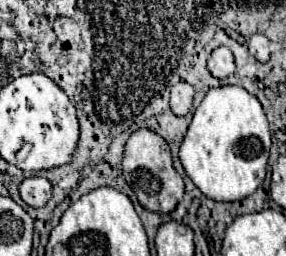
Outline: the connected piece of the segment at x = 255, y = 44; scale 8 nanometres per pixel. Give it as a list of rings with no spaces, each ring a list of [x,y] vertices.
[[[253,35],[249,39],[249,51],[257,61],[269,61],[269,39],[265,35]]]

